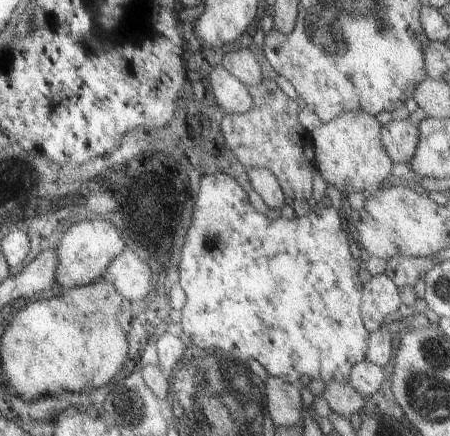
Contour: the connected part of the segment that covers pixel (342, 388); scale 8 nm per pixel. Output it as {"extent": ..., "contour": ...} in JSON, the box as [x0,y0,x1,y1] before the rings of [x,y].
{"extent":[321,380,366,419],"contour":[[[333,380],[323,383],[321,398],[332,412],[348,419],[351,414],[362,414],[366,403],[365,397],[351,389],[347,383],[336,383]]]}

